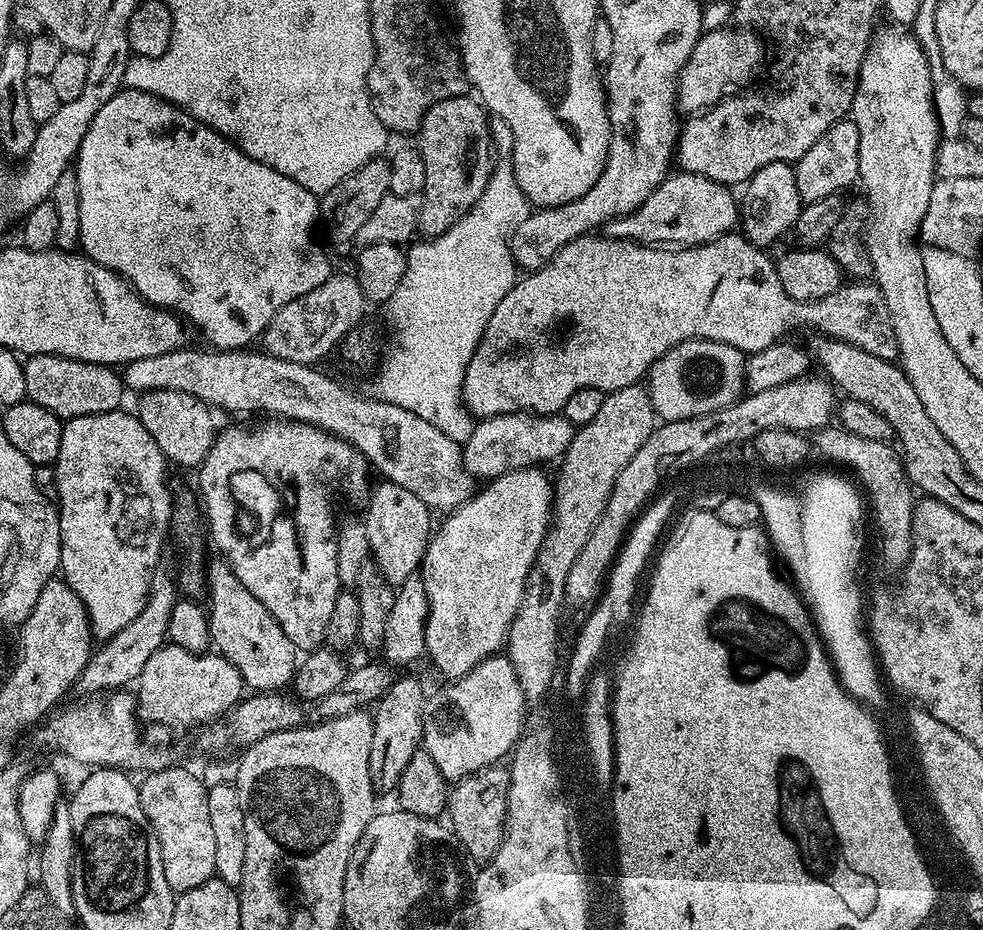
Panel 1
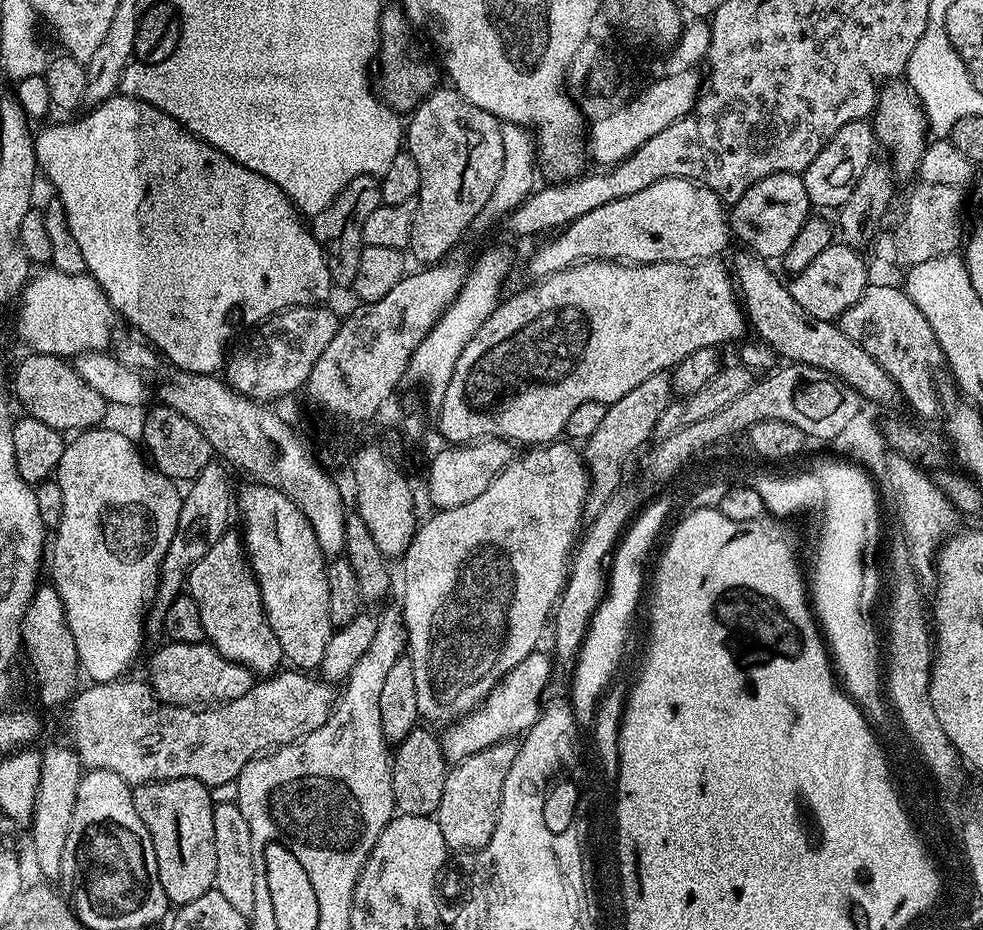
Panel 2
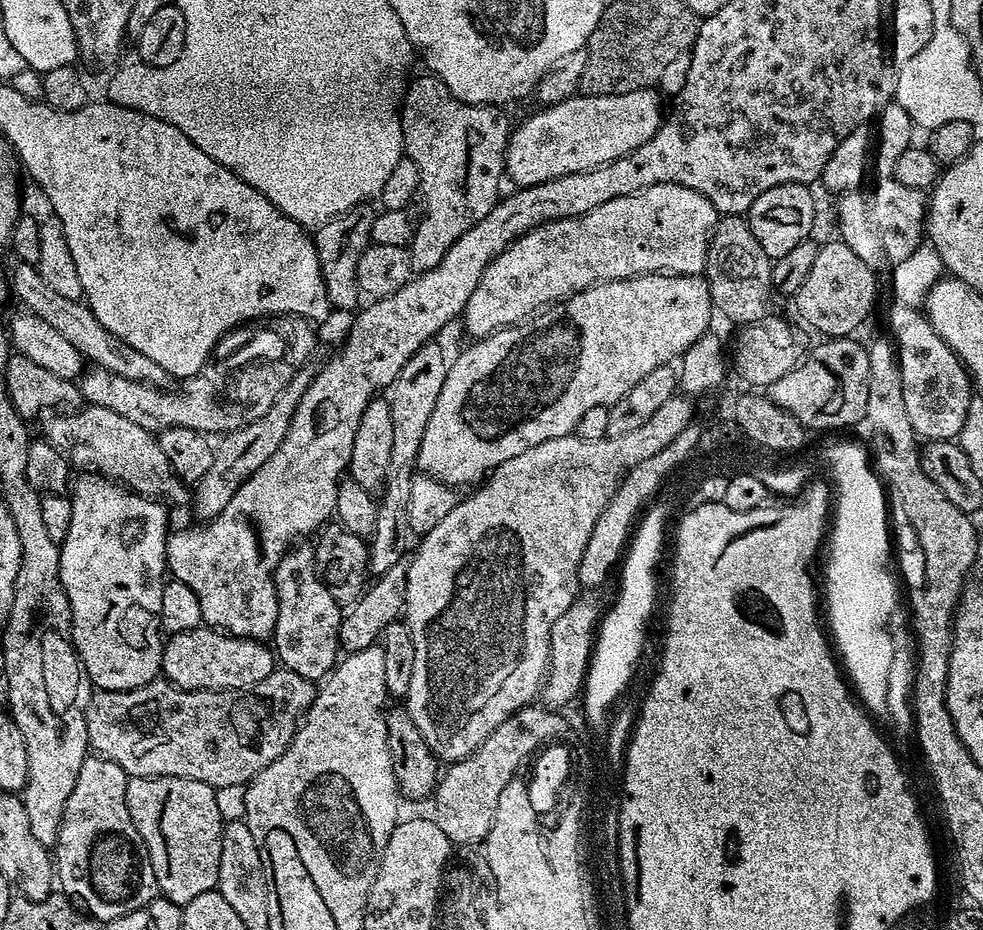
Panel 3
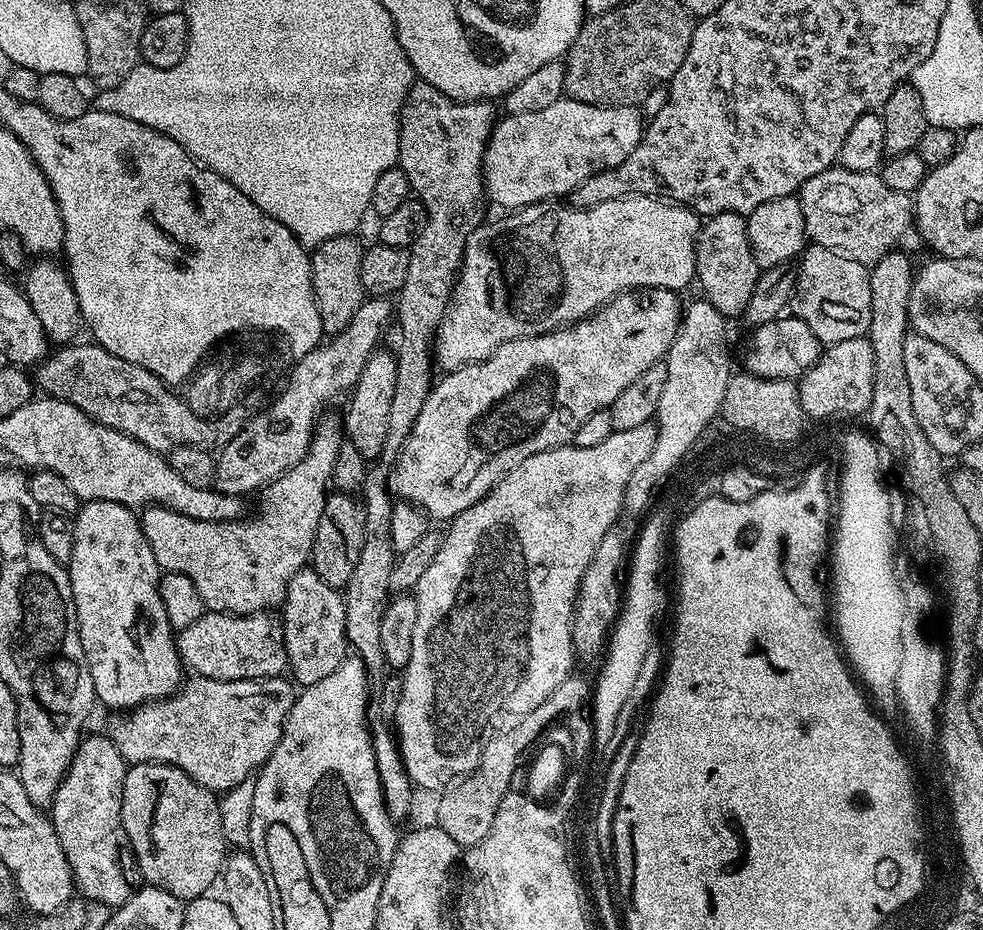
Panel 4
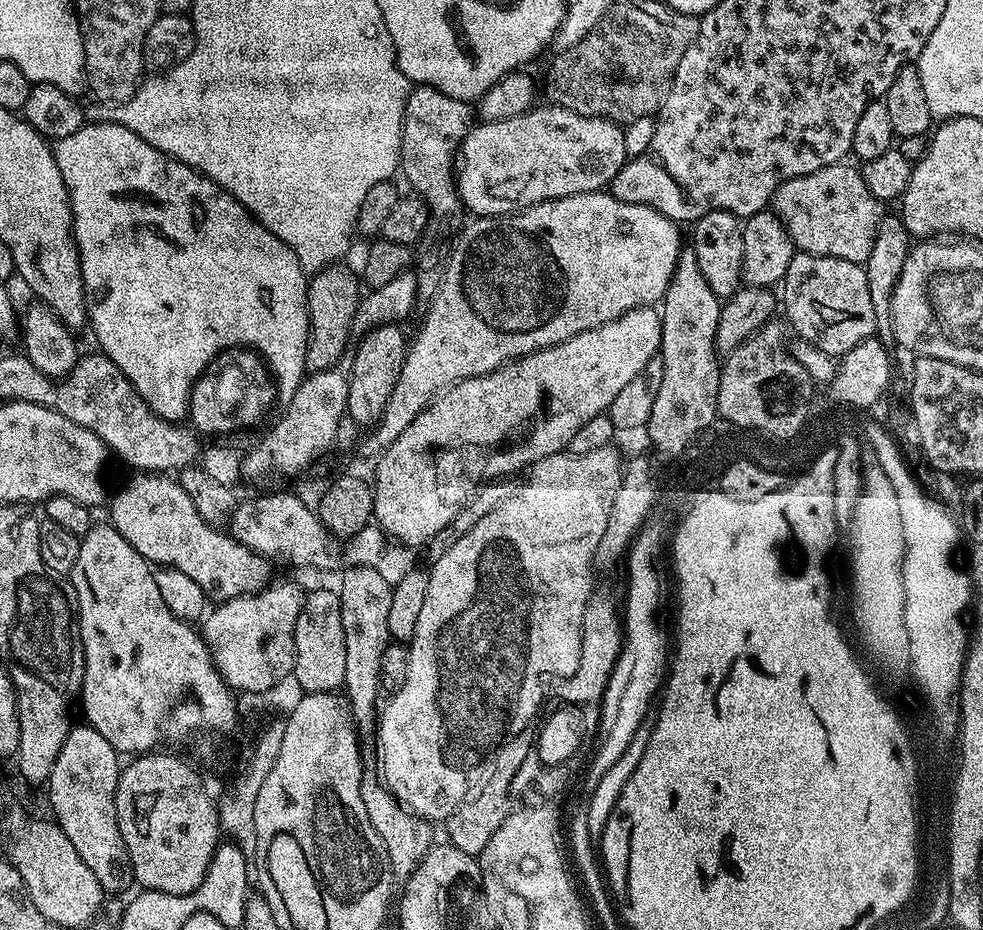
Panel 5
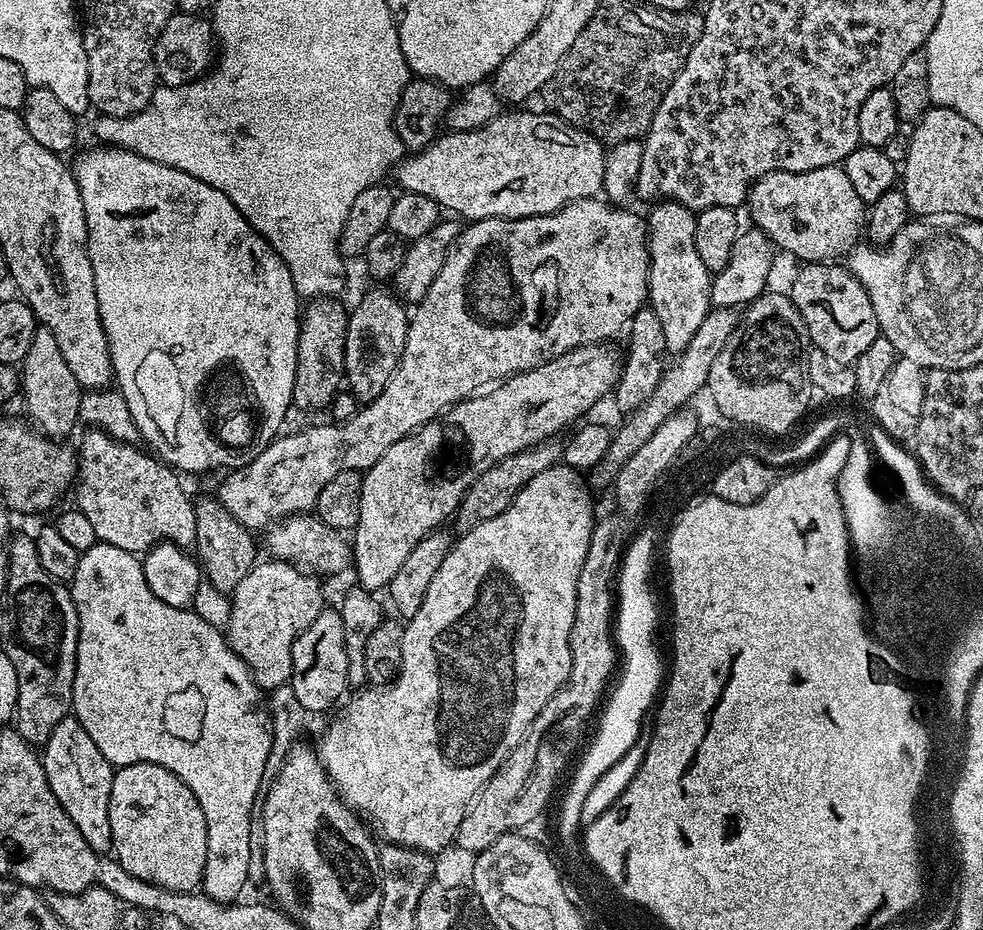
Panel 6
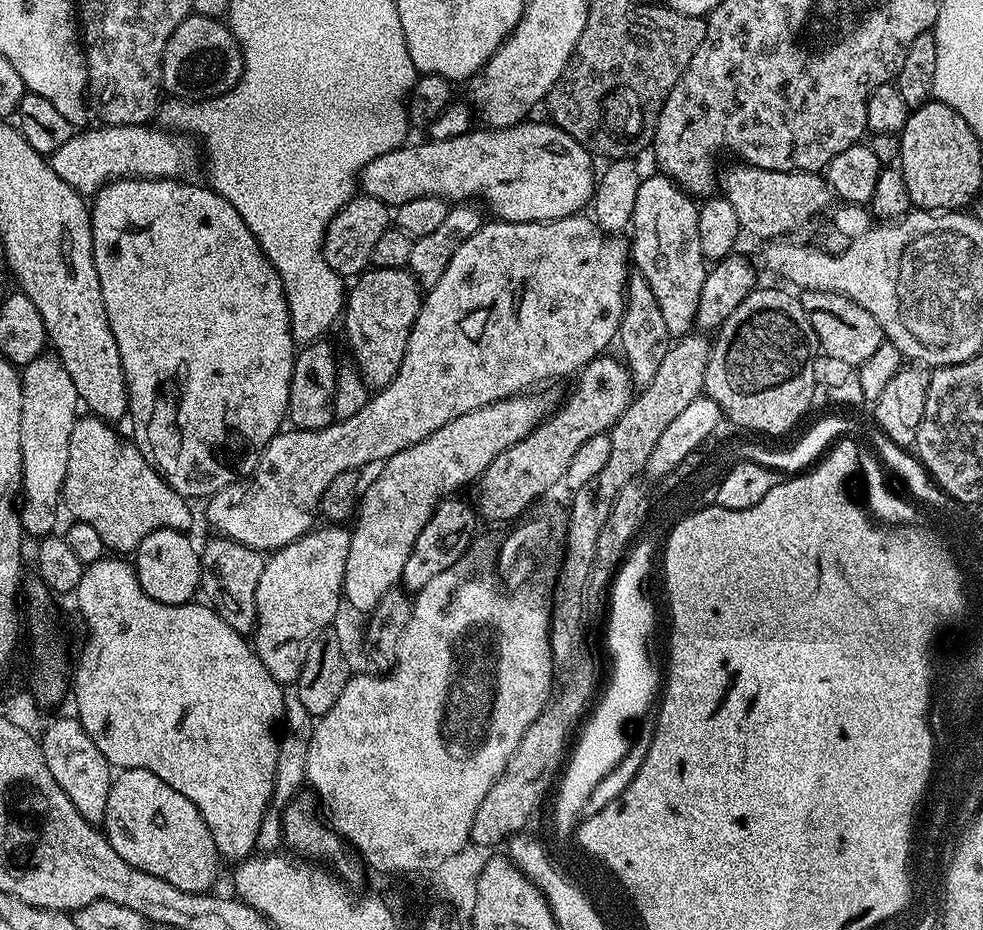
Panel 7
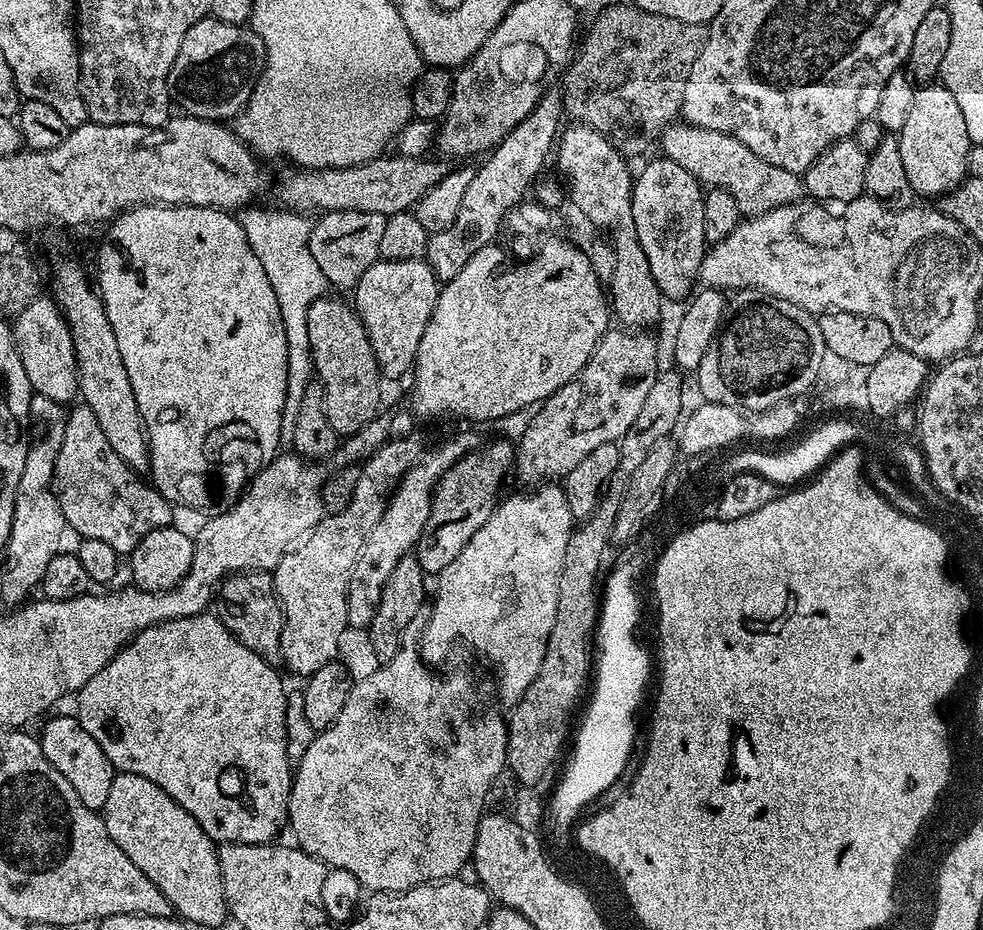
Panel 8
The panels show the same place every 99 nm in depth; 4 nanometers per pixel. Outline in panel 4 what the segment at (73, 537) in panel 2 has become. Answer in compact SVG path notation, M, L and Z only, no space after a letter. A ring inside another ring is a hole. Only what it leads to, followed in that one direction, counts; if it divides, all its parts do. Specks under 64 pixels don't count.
M86 500L74 513L74 554L67 562L68 577L78 618L78 630L84 657L94 682L96 699L108 708L131 710L150 700L163 700L181 687L182 665L176 649L174 629L166 618L160 597L162 569L146 542L140 517L118 502Z

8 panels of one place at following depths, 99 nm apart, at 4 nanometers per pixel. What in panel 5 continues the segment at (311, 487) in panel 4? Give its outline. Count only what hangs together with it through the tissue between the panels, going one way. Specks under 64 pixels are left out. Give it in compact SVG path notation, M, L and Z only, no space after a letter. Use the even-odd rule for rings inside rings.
M137 471L113 496L111 493L107 508L112 515L112 527L118 530L118 534L122 534L122 538L126 538L126 542L130 542L130 546L134 546L134 550L138 550L138 554L142 554L142 558L146 558L153 566L182 570L182 574L186 574L192 581L198 582L198 586L202 586L209 601L223 602L239 596L249 596L252 592L261 592L273 579L273 561L250 550L227 531L207 524L202 514L198 514L194 502L190 502L190 494L182 490L179 479L171 475Z

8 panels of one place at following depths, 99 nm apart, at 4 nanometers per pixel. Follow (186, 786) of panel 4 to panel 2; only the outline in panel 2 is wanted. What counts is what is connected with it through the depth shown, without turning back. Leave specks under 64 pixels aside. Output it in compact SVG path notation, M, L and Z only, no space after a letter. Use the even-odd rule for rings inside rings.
M190 778L141 784L133 791L132 801L138 810L138 818L142 818L146 830L150 830L154 858L158 858L158 878L168 901L179 906L213 891L216 882L214 803L208 785Z

